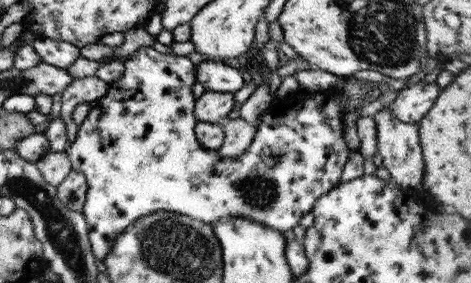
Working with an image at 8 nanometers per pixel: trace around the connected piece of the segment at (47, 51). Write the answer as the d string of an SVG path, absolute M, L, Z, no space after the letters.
M33 39L31 47L41 62L60 68L69 67L80 56L78 47L51 39Z

